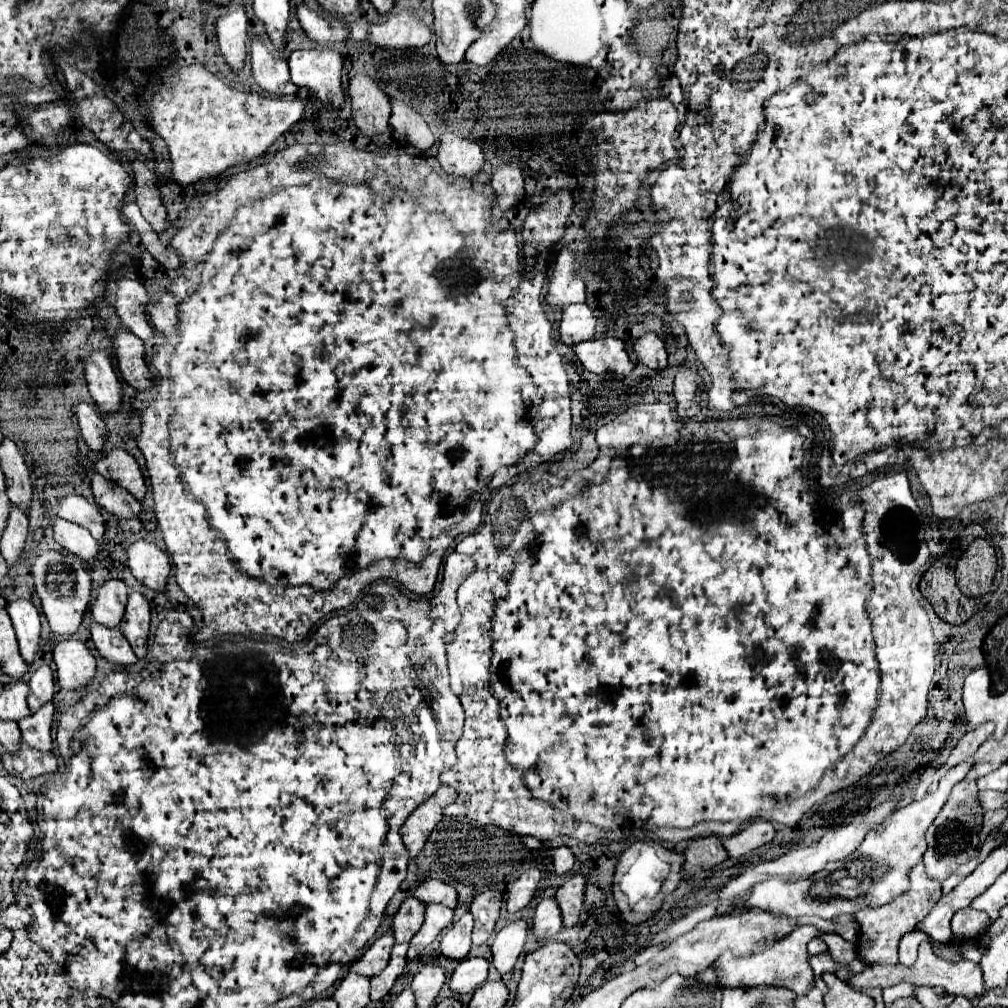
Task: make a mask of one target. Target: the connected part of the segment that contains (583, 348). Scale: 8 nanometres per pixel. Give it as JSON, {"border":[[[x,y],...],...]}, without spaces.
{"border":[[[614,337],[578,343],[574,345],[574,353],[580,359],[580,363],[596,375],[618,373],[626,377],[634,369],[634,363],[628,357],[624,341],[614,339]]]}

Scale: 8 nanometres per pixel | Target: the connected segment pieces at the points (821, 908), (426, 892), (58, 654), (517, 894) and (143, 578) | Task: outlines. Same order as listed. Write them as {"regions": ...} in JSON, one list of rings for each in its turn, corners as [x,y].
{"regions":[[[[960,763],[954,769],[950,769],[942,781],[936,793],[926,795],[920,801],[912,801],[910,805],[896,809],[882,829],[870,831],[862,845],[844,861],[830,863],[826,871],[820,871],[808,879],[786,883],[780,877],[768,879],[760,885],[756,885],[750,893],[750,899],[744,903],[750,909],[762,909],[776,915],[786,917],[800,917],[800,915],[818,915],[822,919],[832,919],[842,913],[858,913],[862,907],[882,907],[890,901],[894,901],[898,895],[904,895],[906,889],[910,889],[908,873],[910,869],[922,861],[922,855],[927,849],[924,839],[930,823],[938,817],[940,809],[950,797],[952,787],[970,771],[970,763]]],[[[430,879],[426,883],[422,883],[416,891],[414,891],[414,897],[426,905],[430,903],[442,903],[444,907],[450,907],[454,909],[456,907],[456,889],[448,883],[442,883],[442,881],[436,881],[436,879]]],[[[64,639],[54,647],[54,663],[58,667],[58,683],[66,691],[86,687],[96,675],[96,659],[90,649],[76,639]]],[[[528,869],[528,871],[514,883],[514,887],[512,887],[510,893],[508,893],[508,901],[506,901],[508,913],[520,911],[520,909],[524,909],[524,907],[532,901],[534,893],[536,893],[536,889],[538,889],[538,881],[540,881],[540,871],[538,871],[538,869]]],[[[136,541],[128,547],[128,567],[132,575],[148,589],[162,593],[170,575],[170,559],[148,541]]]]}

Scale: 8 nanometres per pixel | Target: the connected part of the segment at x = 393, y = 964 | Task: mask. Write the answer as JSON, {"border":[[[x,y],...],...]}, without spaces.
{"border":[[[408,943],[394,945],[394,951],[392,951],[388,967],[380,975],[376,975],[376,977],[370,979],[372,981],[372,991],[370,991],[370,999],[372,1001],[382,999],[392,989],[394,981],[402,975],[404,965],[406,965],[406,951],[408,951]]]}

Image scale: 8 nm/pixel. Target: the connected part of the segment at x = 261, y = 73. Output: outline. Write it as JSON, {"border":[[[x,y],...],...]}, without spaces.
{"border":[[[258,37],[252,39],[250,45],[250,61],[252,61],[252,77],[258,87],[262,87],[270,95],[294,95],[298,87],[290,83],[288,63],[280,59],[276,51],[270,51]]]}

